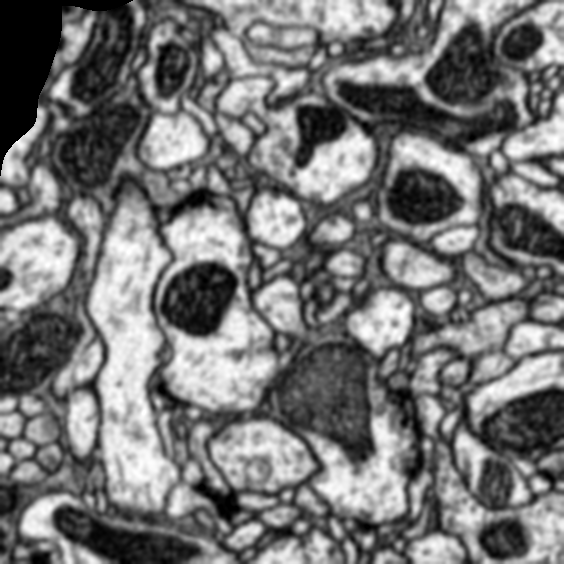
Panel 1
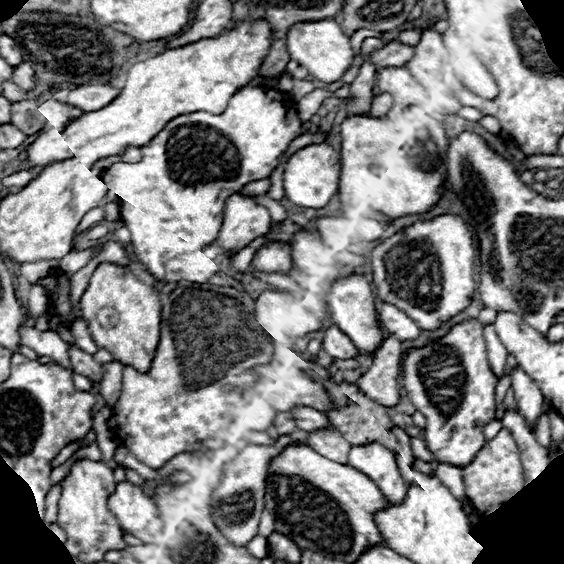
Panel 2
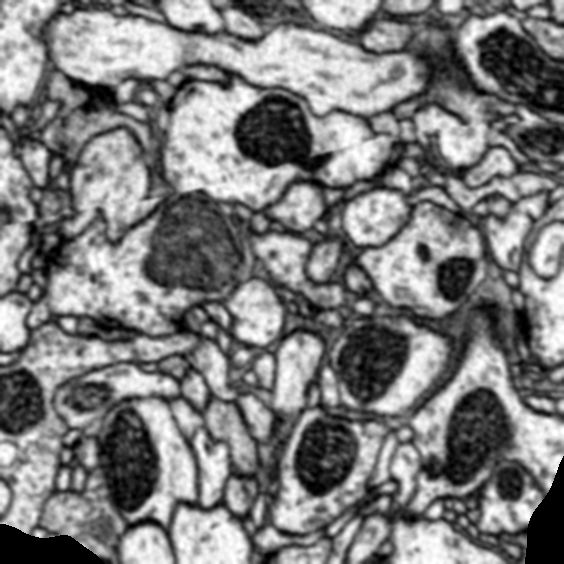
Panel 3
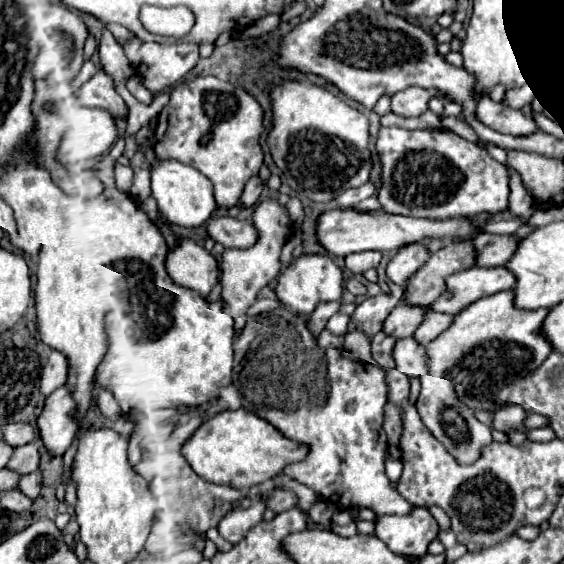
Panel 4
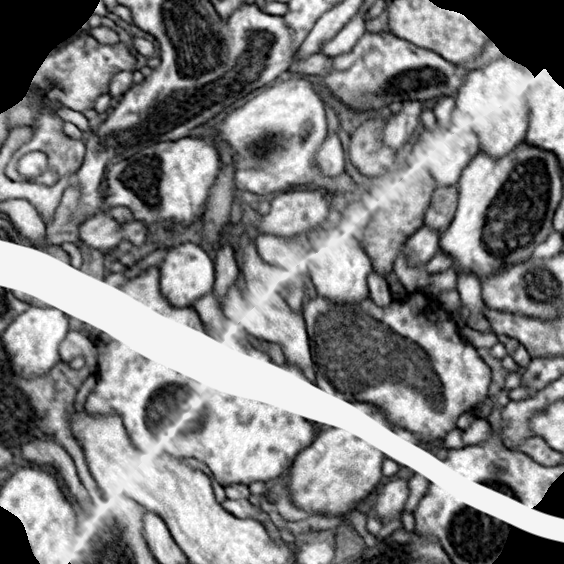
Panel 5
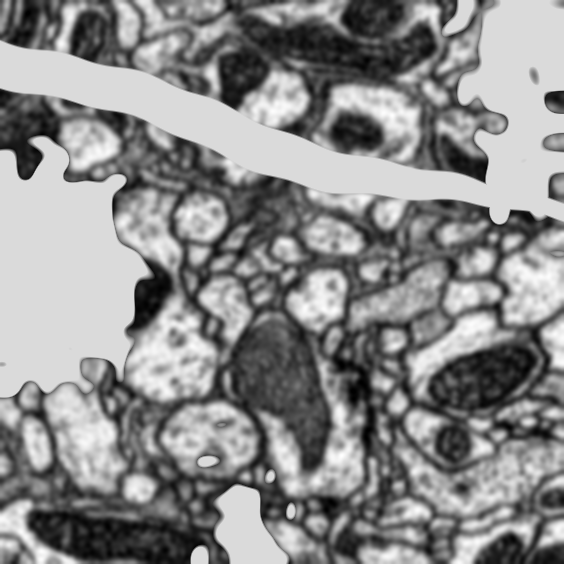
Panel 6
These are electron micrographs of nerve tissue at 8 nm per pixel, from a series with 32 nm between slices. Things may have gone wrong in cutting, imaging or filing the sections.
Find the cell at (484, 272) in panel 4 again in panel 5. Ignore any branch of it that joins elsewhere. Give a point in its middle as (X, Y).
(446, 168)

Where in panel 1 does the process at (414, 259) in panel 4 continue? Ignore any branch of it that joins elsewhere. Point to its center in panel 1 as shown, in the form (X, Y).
(496, 284)

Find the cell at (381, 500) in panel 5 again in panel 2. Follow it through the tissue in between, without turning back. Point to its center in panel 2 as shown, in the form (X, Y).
(81, 363)

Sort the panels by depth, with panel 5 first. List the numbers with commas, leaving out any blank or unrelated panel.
5, 6, 1, 2, 3, 4

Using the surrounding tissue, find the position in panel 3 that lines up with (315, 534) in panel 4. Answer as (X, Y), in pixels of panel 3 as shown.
(29, 232)

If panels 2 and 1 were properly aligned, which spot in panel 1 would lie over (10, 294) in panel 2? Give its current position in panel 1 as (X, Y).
(186, 539)

